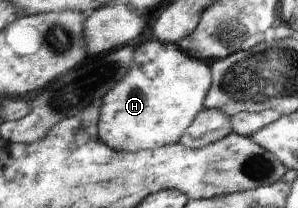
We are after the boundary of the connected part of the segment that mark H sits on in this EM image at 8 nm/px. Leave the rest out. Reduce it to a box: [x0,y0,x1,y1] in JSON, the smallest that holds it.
[98,39,212,153]

